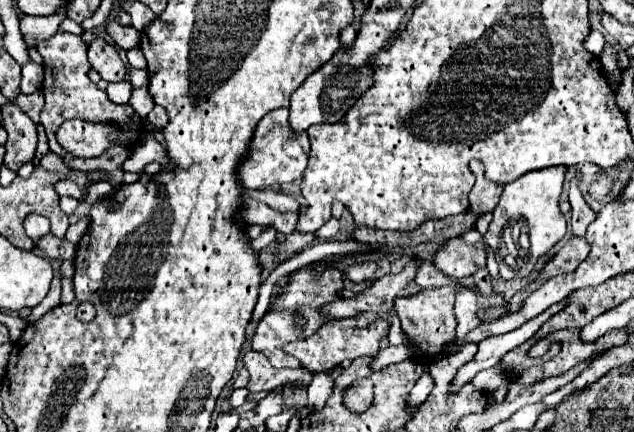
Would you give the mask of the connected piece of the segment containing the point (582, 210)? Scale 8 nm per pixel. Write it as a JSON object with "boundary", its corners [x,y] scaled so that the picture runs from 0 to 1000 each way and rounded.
{"boundary":[[[905,405],[899,419],[899,475],[902,475],[902,539],[912,549],[921,549],[924,525],[940,507],[940,493],[931,484],[931,475],[921,465],[915,438],[912,438],[915,405]]]}

